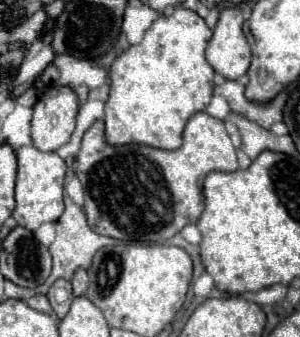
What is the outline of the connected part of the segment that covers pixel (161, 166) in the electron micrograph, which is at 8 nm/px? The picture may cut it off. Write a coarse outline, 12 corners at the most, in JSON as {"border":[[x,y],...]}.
{"border":[[207,112],[177,150],[83,136],[87,224],[163,244],[203,212],[211,170],[235,172],[241,134]]}

